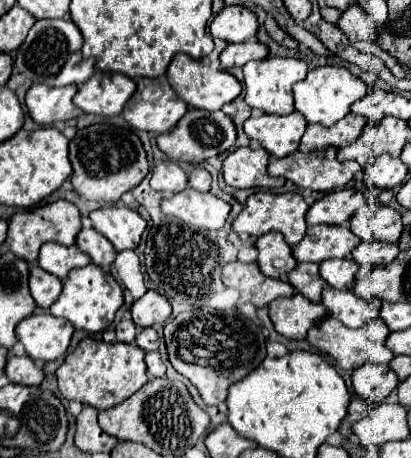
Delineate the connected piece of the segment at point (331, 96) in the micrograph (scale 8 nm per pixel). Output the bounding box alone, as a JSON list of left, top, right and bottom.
[294,66,368,126]

